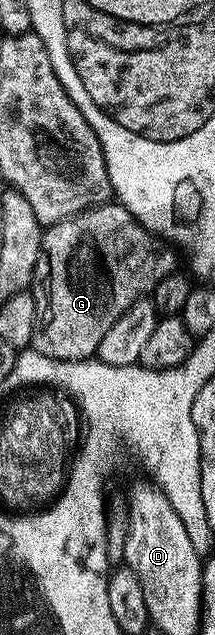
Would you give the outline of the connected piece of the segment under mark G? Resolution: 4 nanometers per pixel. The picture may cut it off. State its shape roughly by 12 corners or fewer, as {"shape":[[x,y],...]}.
{"shape":[[118,202],[47,225],[31,347],[87,360],[177,249]]}

